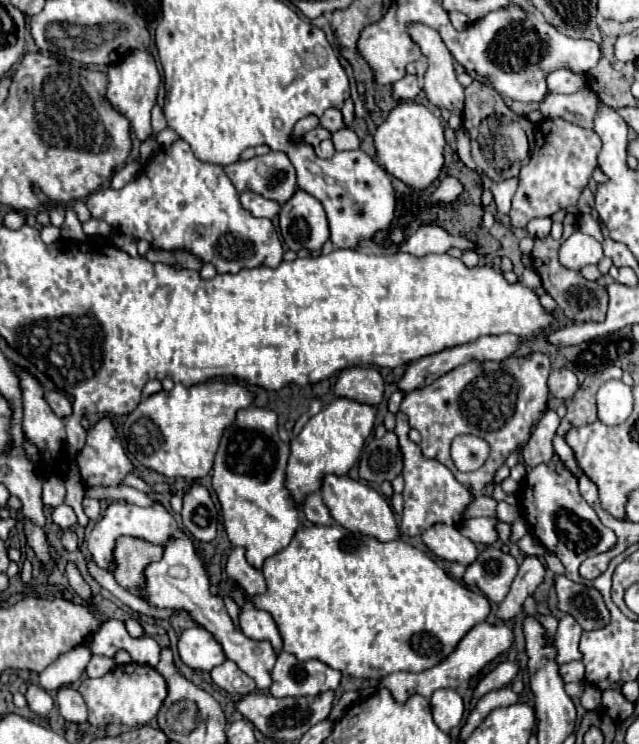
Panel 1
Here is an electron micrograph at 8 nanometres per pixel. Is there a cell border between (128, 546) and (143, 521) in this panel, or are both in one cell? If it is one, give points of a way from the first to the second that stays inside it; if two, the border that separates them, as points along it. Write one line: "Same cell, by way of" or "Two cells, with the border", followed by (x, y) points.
Two cells, with the border (115, 571), (116, 563), (114, 563), (113, 552), (117, 538), (129, 535), (144, 538), (146, 541), (154, 543), (154, 545), (161, 546)

